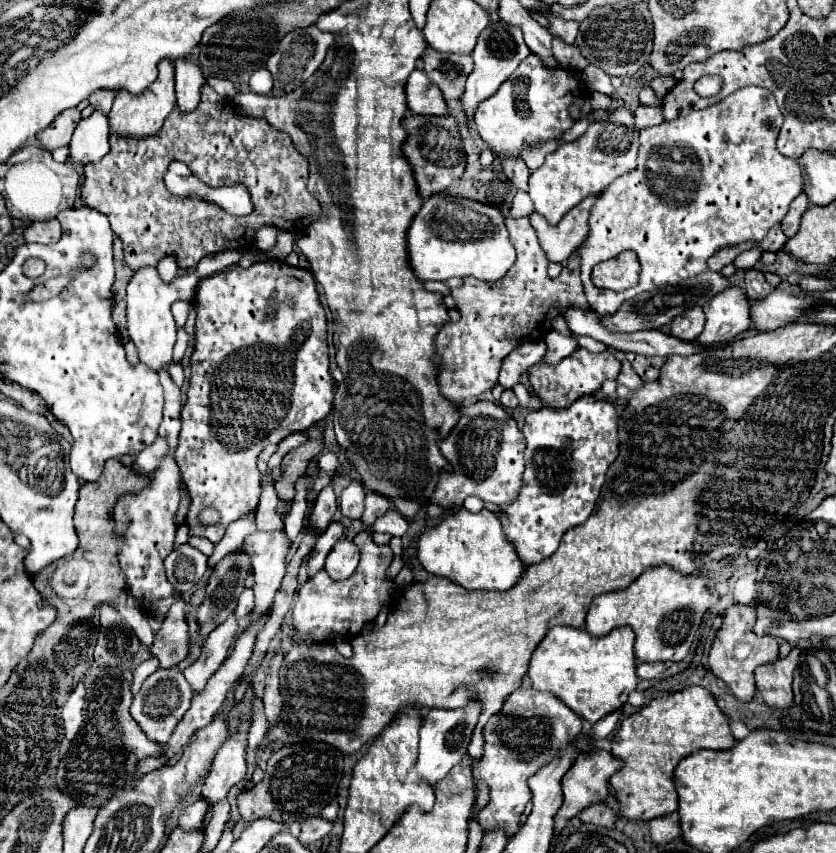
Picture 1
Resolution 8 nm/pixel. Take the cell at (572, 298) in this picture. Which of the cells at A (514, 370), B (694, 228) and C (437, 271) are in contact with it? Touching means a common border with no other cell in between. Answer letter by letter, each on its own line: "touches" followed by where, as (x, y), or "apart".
A: touches (512, 351)
B: touches (581, 280)
C: touches (509, 268)

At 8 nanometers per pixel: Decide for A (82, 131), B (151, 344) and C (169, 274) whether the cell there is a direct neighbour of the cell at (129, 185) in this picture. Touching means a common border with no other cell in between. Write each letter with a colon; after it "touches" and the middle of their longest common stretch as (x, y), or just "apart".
A: touches (105, 154)
B: touches (214, 253)
C: touches (167, 256)

